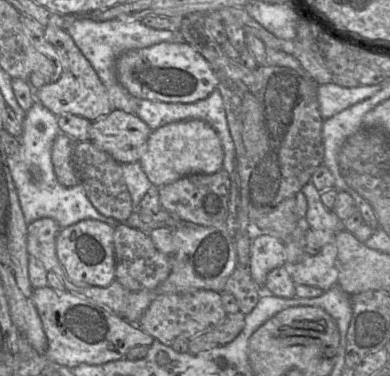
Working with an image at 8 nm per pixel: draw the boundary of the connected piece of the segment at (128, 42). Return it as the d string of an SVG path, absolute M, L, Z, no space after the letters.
M77 16L66 31L97 72L107 90L113 109L123 110L131 114L136 114L142 99L131 95L119 82L115 71L117 58L127 51L146 48L161 42L185 42L178 30L157 30L146 26L142 21L120 19L96 21L84 16Z

